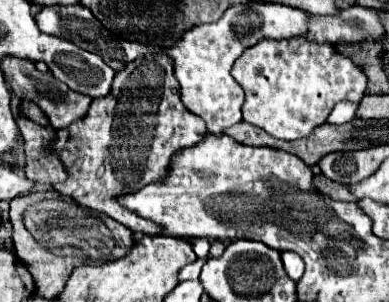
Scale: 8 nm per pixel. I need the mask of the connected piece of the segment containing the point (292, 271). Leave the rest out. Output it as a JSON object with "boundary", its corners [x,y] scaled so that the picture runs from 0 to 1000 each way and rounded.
{"boundary":[[[725,834],[725,868],[730,868],[735,907],[756,934],[766,934],[776,921],[776,907],[781,907],[781,868],[776,868],[776,854],[761,834]]]}

